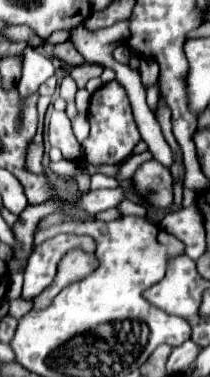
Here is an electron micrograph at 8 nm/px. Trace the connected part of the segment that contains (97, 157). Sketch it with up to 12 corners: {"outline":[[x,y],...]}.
{"outline":[[116,80],[92,94],[90,164],[120,164],[140,142]]}

